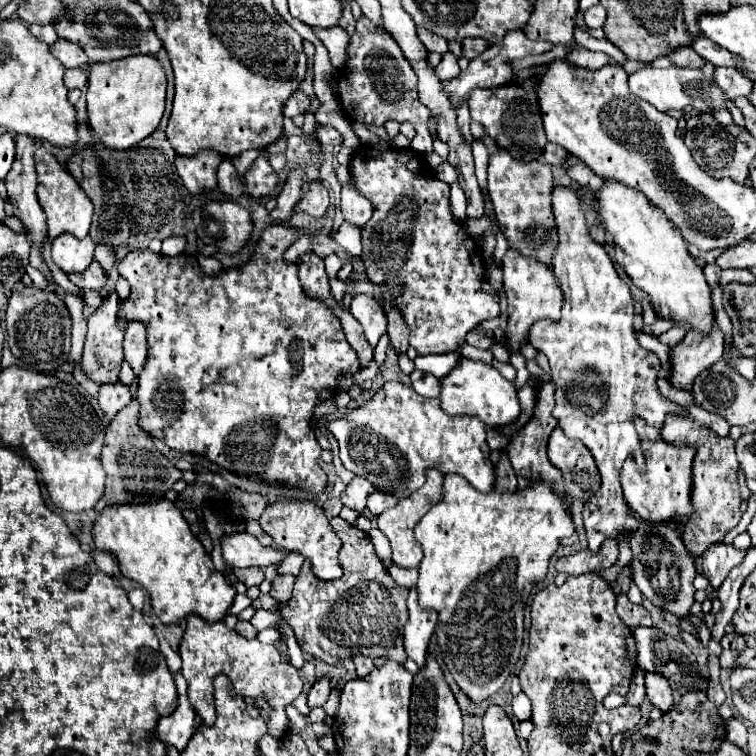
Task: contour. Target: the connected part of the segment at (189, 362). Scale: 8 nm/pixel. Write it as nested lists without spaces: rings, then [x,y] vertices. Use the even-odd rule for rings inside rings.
[[[269,225],[263,231],[263,239],[259,241],[259,247],[255,249],[253,261],[241,269],[229,269],[223,271],[219,277],[207,277],[201,273],[199,265],[195,259],[187,255],[179,257],[165,257],[161,253],[151,253],[149,249],[145,251],[131,251],[127,253],[121,263],[119,263],[119,275],[125,277],[131,285],[131,295],[127,301],[121,303],[121,313],[127,317],[127,323],[131,321],[141,321],[147,327],[147,337],[149,337],[149,355],[145,361],[145,367],[141,369],[139,383],[137,383],[137,401],[141,403],[141,415],[139,415],[139,425],[143,431],[151,437],[163,439],[171,449],[179,453],[197,453],[207,457],[209,461],[217,463],[219,467],[241,475],[241,477],[257,477],[267,483],[281,483],[287,487],[303,489],[309,493],[321,493],[327,489],[327,473],[319,467],[319,457],[321,457],[321,445],[315,439],[315,433],[309,425],[315,405],[335,397],[337,383],[341,373],[355,373],[359,371],[359,359],[357,353],[349,347],[343,327],[339,319],[331,313],[329,307],[325,307],[321,301],[311,299],[303,293],[299,277],[297,277],[297,267],[289,265],[283,261],[283,253],[287,247],[297,239],[297,231],[287,225]]]

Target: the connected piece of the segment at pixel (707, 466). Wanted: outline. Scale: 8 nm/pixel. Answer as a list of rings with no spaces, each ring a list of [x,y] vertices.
[[[671,415],[665,419],[661,435],[671,445],[693,445],[697,449],[695,463],[693,463],[693,507],[695,515],[683,529],[683,543],[691,555],[699,557],[709,545],[723,541],[723,537],[737,527],[741,521],[741,497],[739,497],[739,483],[737,483],[737,455],[735,443],[731,437],[719,437],[703,423],[691,419],[689,415]]]

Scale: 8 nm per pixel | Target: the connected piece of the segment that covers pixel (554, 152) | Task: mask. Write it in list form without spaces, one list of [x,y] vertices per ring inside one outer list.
[[[547,143],[545,151],[543,151],[543,159],[553,167],[565,167],[569,153],[563,147],[557,147],[555,143]]]

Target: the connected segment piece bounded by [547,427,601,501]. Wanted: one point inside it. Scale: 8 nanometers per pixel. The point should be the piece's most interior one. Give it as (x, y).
(581, 476)

